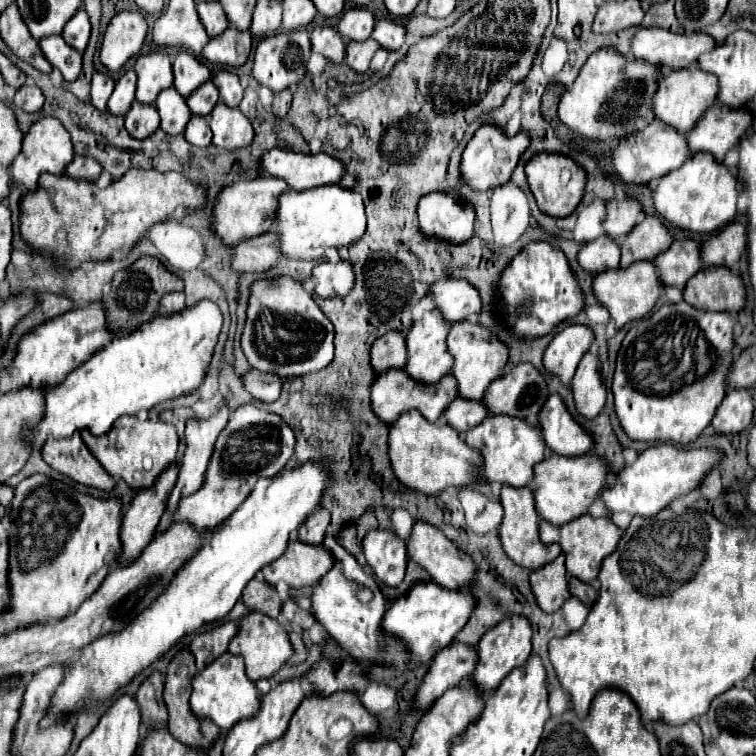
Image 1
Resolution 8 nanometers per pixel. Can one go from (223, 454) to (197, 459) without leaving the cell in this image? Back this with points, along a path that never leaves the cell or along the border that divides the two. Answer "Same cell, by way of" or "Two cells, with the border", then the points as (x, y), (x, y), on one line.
Two cells, with the border (177, 510), (180, 500), (197, 492), (205, 482), (205, 471), (208, 471), (213, 447), (220, 432), (228, 425), (230, 417)

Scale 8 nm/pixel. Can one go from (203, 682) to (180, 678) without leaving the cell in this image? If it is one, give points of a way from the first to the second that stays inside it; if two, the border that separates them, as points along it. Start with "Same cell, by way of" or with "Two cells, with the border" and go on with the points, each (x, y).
Two cells, with the border (197, 671), (192, 680), (193, 692), (189, 699), (191, 711), (202, 720), (212, 721), (213, 725), (221, 728), (223, 733)

